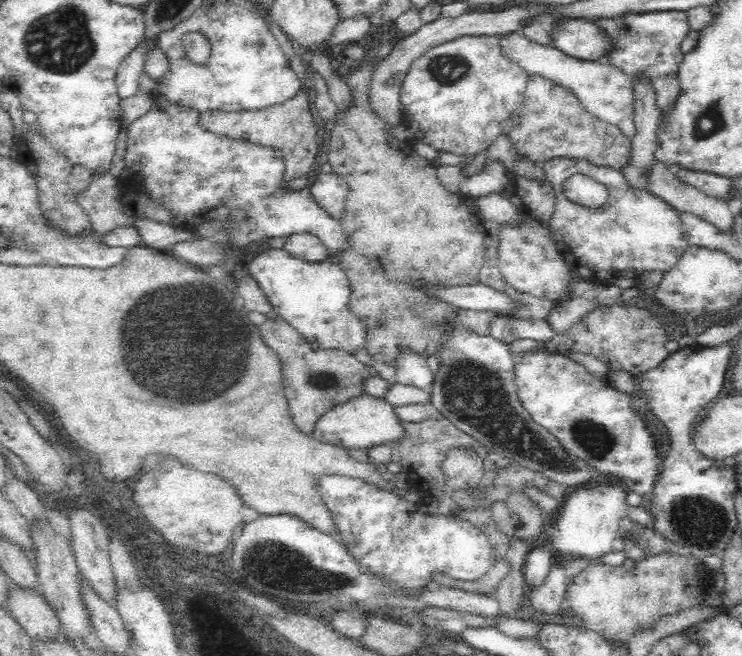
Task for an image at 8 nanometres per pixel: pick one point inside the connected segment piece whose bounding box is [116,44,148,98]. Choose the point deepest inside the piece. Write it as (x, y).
(127, 76)

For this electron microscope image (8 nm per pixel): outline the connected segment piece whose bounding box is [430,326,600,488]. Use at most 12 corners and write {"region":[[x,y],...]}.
{"region":[[464,326],[432,410],[560,486],[598,468],[522,404],[516,354]]}

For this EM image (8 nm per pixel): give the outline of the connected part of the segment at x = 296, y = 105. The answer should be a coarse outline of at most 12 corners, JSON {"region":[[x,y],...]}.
{"region":[[314,96],[202,112],[202,128],[280,148],[286,182],[318,156]]}

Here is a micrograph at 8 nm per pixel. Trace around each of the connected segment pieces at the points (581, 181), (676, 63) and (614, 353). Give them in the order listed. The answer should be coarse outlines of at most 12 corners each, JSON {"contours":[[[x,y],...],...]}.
{"contours":[[[584,174],[564,182],[572,202],[598,206],[608,196],[602,184]],[[686,10],[598,22],[606,62],[630,78],[678,72],[692,32]],[[602,306],[548,340],[638,380],[668,360],[642,308]]]}

